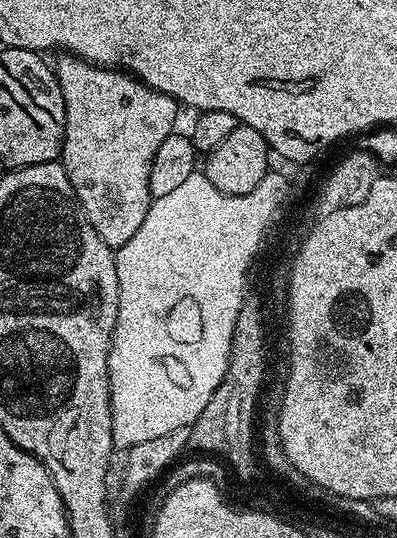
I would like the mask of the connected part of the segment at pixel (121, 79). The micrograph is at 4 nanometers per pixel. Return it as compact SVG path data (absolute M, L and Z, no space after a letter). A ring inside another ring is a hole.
M70 54L60 55L59 61L54 61L53 67L55 77L61 86L61 94L65 98L65 134L63 135L63 151L61 153L61 163L65 174L69 174L69 182L73 186L73 190L79 199L79 205L83 207L85 218L89 222L89 226L93 226L93 230L97 230L97 234L101 238L101 242L105 242L105 246L109 246L113 250L118 250L121 246L125 246L125 242L129 242L129 238L133 238L133 234L137 234L137 230L141 230L141 222L145 222L145 214L149 210L152 202L152 194L149 190L149 170L153 170L153 154L157 154L161 142L165 142L165 138L169 138L171 132L176 131L177 124L175 119L179 116L181 105L169 94L153 90L147 84L131 75L126 70L116 70L114 68L100 68L97 64L91 64L87 60L82 60L80 56L72 56Z

